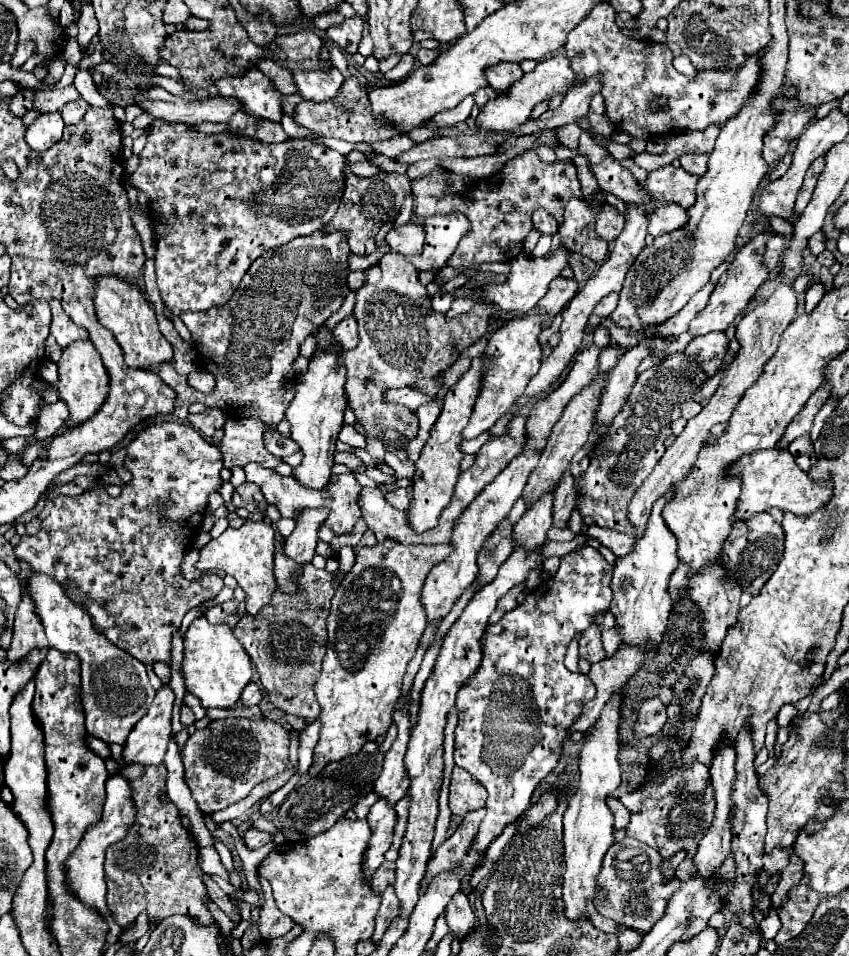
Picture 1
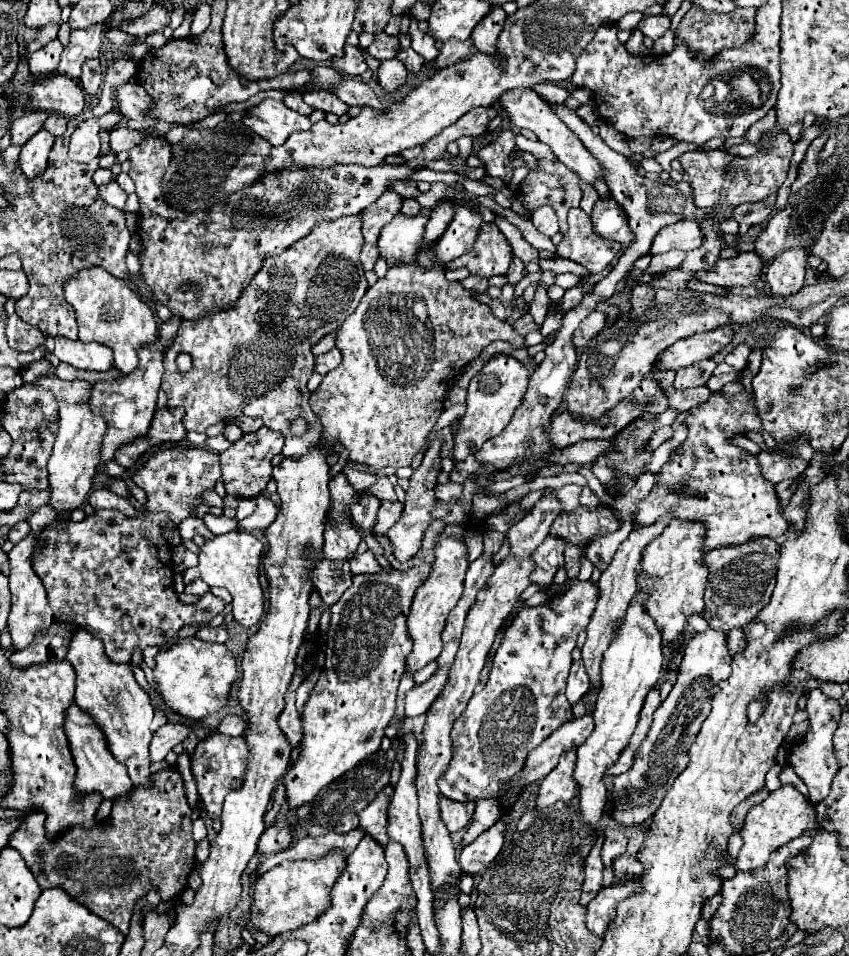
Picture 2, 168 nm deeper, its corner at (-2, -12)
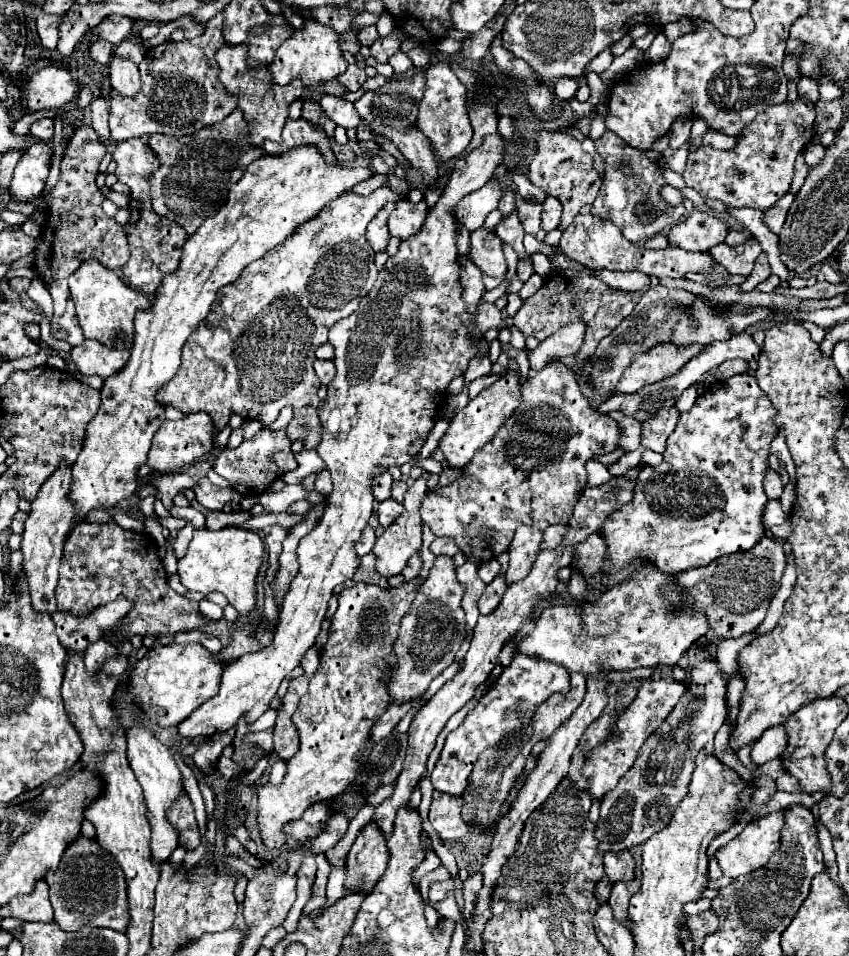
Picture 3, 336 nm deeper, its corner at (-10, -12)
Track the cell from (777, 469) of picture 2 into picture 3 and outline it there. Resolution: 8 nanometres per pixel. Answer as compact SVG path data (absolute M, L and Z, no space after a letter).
M767 470L767 476L765 476L765 494L769 498L779 498L781 490L783 490L783 482L779 478L779 472Z

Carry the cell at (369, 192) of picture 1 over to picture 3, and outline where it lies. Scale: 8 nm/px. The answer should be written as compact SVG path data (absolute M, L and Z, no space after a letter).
M387 202L379 214L369 222L369 228L367 228L367 240L371 244L371 248L375 252L385 252L387 248L387 242L389 242L389 230L387 230L387 218L389 214L395 210L395 202Z

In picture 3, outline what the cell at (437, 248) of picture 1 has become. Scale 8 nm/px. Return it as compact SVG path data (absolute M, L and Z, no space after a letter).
M491 178L483 188L467 194L459 204L457 204L457 224L465 226L467 230L477 230L483 226L487 214L497 208L499 198L503 196L501 186L497 184L495 178Z

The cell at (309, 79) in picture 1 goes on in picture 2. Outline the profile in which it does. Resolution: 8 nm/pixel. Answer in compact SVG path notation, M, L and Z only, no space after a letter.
M305 92L303 100L315 108L315 110L323 110L323 112L331 112L337 116L345 116L347 114L347 106L331 92Z

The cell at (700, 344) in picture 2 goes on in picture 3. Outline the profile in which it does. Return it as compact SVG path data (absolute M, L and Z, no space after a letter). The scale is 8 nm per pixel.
M659 344L651 348L647 354L633 358L631 366L623 372L617 390L619 392L637 392L639 388L653 384L657 380L663 380L671 376L673 372L679 372L683 364L687 364L691 358L699 356L699 352L707 350L707 346L701 344Z

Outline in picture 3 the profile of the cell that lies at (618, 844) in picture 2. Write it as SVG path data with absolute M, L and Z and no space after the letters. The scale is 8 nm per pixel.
M607 852L605 854L605 874L611 882L633 880L635 862L631 852Z

